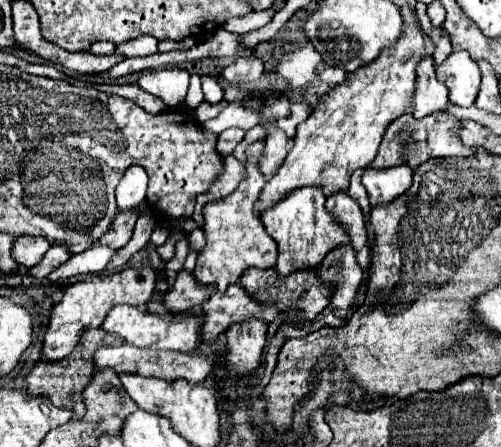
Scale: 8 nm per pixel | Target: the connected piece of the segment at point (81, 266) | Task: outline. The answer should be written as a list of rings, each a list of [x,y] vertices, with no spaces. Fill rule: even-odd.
[[[93,245],[85,253],[81,253],[77,257],[71,257],[67,263],[59,265],[57,269],[53,269],[47,275],[47,279],[55,283],[59,279],[67,279],[67,277],[73,277],[73,275],[101,273],[115,253],[117,253],[115,249],[105,249],[105,245]]]

